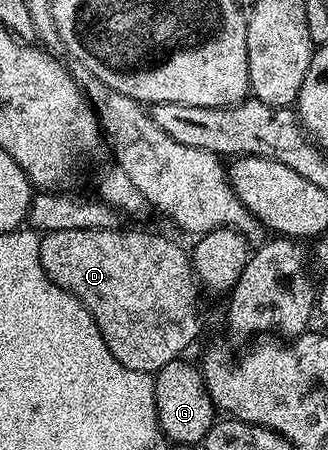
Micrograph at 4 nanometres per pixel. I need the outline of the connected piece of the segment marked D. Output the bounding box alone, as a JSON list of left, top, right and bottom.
[39,230,201,375]

